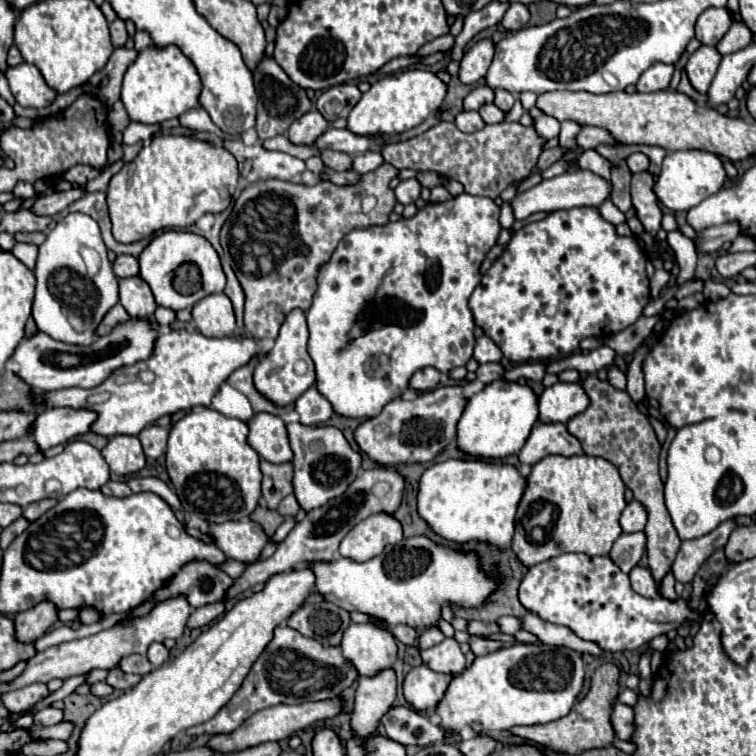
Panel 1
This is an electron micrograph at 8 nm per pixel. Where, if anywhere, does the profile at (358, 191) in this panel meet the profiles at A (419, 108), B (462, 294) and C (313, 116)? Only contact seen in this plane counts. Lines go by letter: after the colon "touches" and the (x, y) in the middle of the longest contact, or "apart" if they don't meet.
A: apart
B: touches (333, 253)
C: apart

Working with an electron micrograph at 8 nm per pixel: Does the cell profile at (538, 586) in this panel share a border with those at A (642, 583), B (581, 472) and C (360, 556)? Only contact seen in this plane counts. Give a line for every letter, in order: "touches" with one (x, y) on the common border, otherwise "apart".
A: touches (637, 592)
B: touches (568, 552)
C: apart

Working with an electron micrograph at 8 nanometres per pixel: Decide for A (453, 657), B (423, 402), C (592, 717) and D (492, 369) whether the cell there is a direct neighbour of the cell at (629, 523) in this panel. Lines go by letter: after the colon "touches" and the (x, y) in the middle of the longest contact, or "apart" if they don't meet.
A: apart
B: apart
C: apart
D: apart

